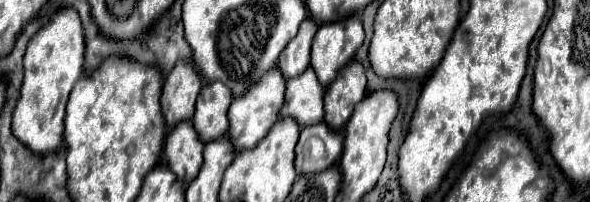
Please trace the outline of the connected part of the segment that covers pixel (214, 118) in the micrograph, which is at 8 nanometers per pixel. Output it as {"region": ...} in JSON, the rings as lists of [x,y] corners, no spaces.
{"region":[[[216,81],[210,85],[204,85],[198,101],[196,101],[196,113],[192,121],[196,121],[196,131],[204,143],[220,139],[228,131],[228,107],[232,103],[230,89],[224,87],[224,83]]]}

